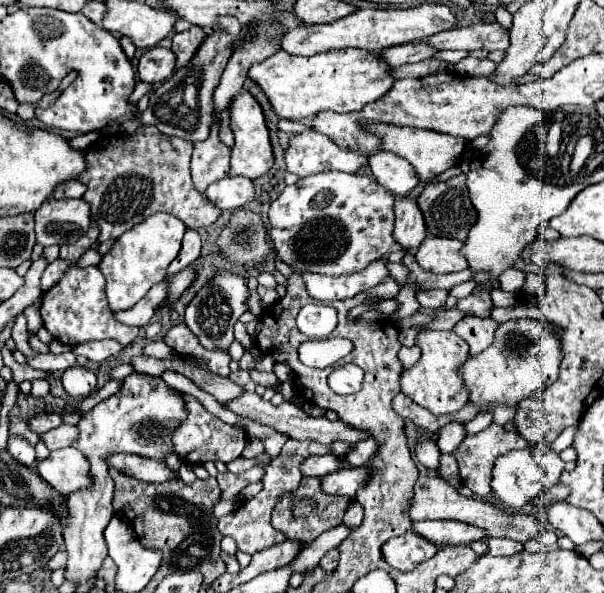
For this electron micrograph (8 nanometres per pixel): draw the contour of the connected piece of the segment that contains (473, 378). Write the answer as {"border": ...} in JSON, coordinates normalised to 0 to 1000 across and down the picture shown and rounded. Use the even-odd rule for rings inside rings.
{"border":[[[856,538],[826,548],[816,582],[786,602],[776,602],[760,629],[780,663],[776,673],[796,683],[796,693],[816,693],[826,680],[856,683],[882,659],[912,649],[925,632],[925,609],[925,565],[919,565],[912,555],[899,555],[896,541],[889,538]]]}

